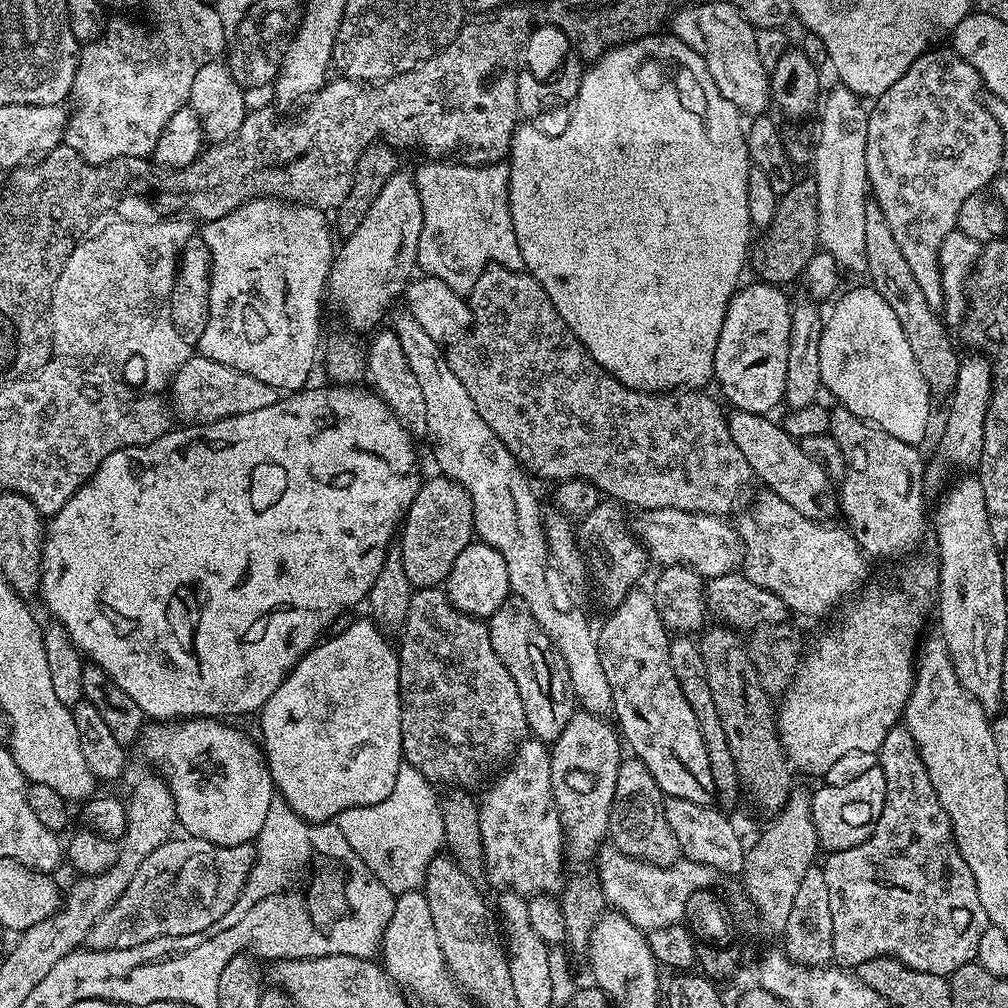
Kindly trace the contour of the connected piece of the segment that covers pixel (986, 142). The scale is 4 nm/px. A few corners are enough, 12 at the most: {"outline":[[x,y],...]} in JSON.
{"outline":[[933,46],[868,113],[874,202],[933,310],[1003,162],[978,70]]}

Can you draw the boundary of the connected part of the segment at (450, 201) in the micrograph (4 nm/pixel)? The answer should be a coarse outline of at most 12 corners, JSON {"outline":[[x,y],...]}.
{"outline":[[428,162],[421,273],[467,294],[524,268],[507,163]]}

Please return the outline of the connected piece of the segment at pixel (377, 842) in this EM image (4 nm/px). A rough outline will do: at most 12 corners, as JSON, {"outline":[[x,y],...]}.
{"outline":[[404,762],[382,802],[334,821],[395,897],[445,847],[441,797]]}

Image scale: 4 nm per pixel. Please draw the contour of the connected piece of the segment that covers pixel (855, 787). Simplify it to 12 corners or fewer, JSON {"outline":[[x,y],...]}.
{"outline":[[872,766],[811,793],[825,853],[870,838],[886,802]]}

